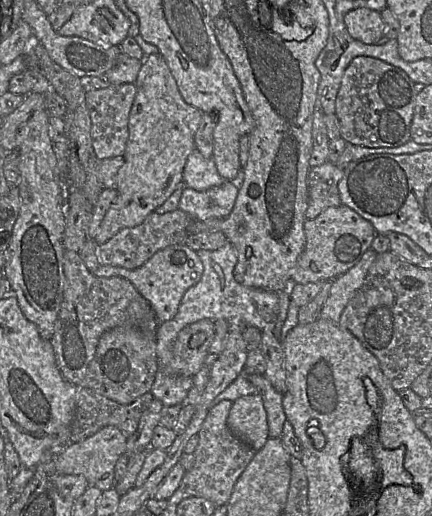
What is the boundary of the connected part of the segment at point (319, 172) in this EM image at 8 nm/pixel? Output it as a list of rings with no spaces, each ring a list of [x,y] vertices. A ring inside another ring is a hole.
[[[326,161],[322,165],[310,168],[308,173],[308,206],[306,219],[317,217],[328,207],[342,205],[338,183],[343,170],[334,163]]]

